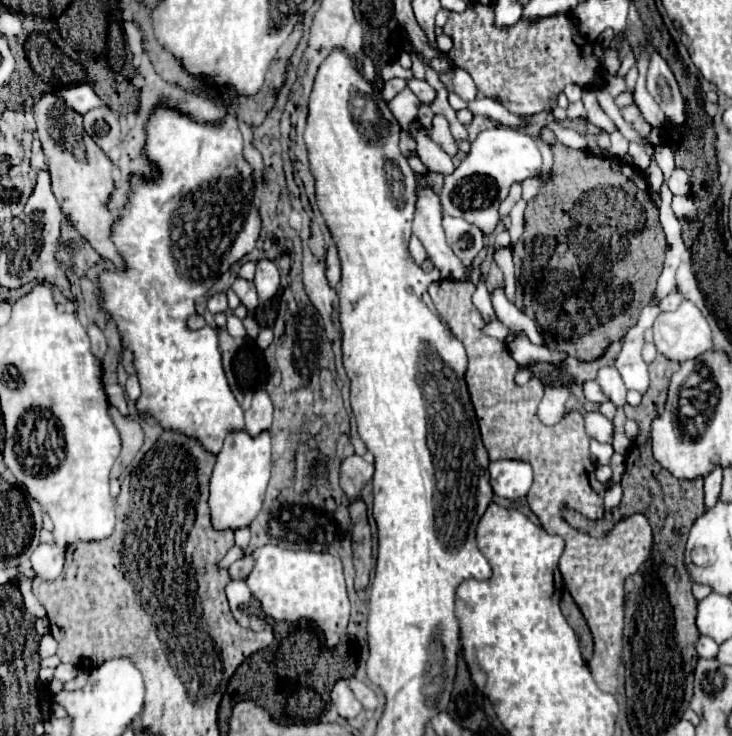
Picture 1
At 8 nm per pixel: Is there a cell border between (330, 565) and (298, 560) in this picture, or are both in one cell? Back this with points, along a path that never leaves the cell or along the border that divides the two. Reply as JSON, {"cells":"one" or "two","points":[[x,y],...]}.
{"cells":"one","points":[[316,561]]}

